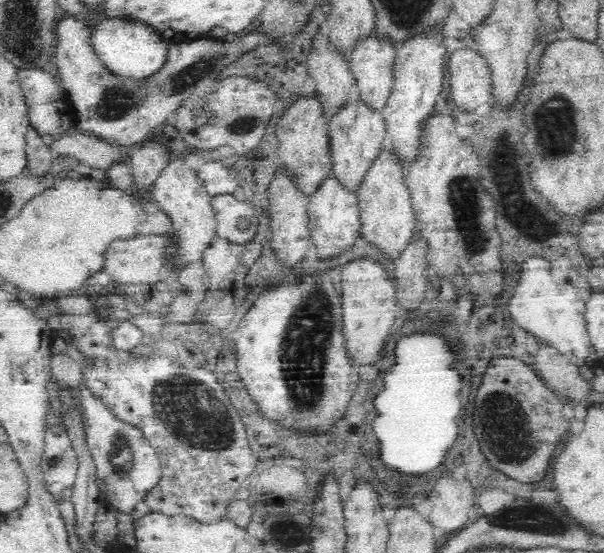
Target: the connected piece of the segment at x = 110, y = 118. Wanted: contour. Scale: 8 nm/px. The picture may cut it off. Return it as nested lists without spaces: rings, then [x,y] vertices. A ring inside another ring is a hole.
[[[60,16],[56,20],[54,32],[58,41],[54,50],[60,85],[68,93],[70,108],[76,112],[74,129],[108,142],[114,140],[119,148],[144,142],[156,126],[173,118],[185,100],[208,95],[216,88],[220,72],[265,38],[265,34],[247,32],[228,38],[226,42],[203,36],[196,42],[170,44],[168,62],[158,74],[146,80],[130,80],[112,74],[104,66],[92,46],[92,30],[82,21],[70,16]]]

